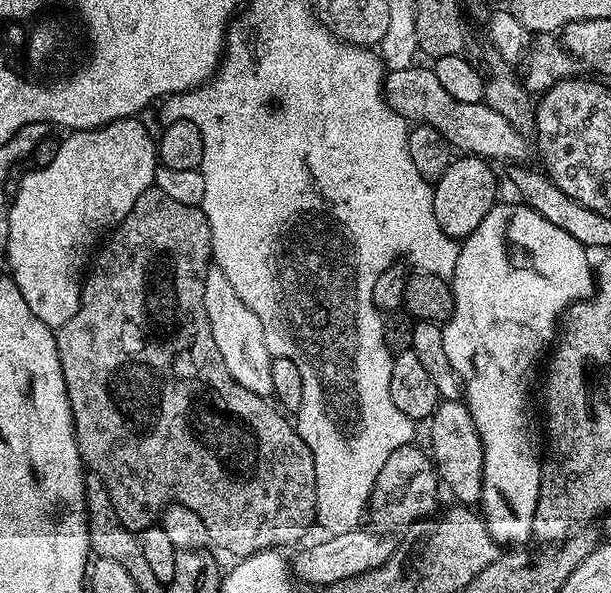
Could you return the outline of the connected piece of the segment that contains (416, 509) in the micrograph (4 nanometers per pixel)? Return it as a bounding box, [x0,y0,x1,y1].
[369,445,441,533]

